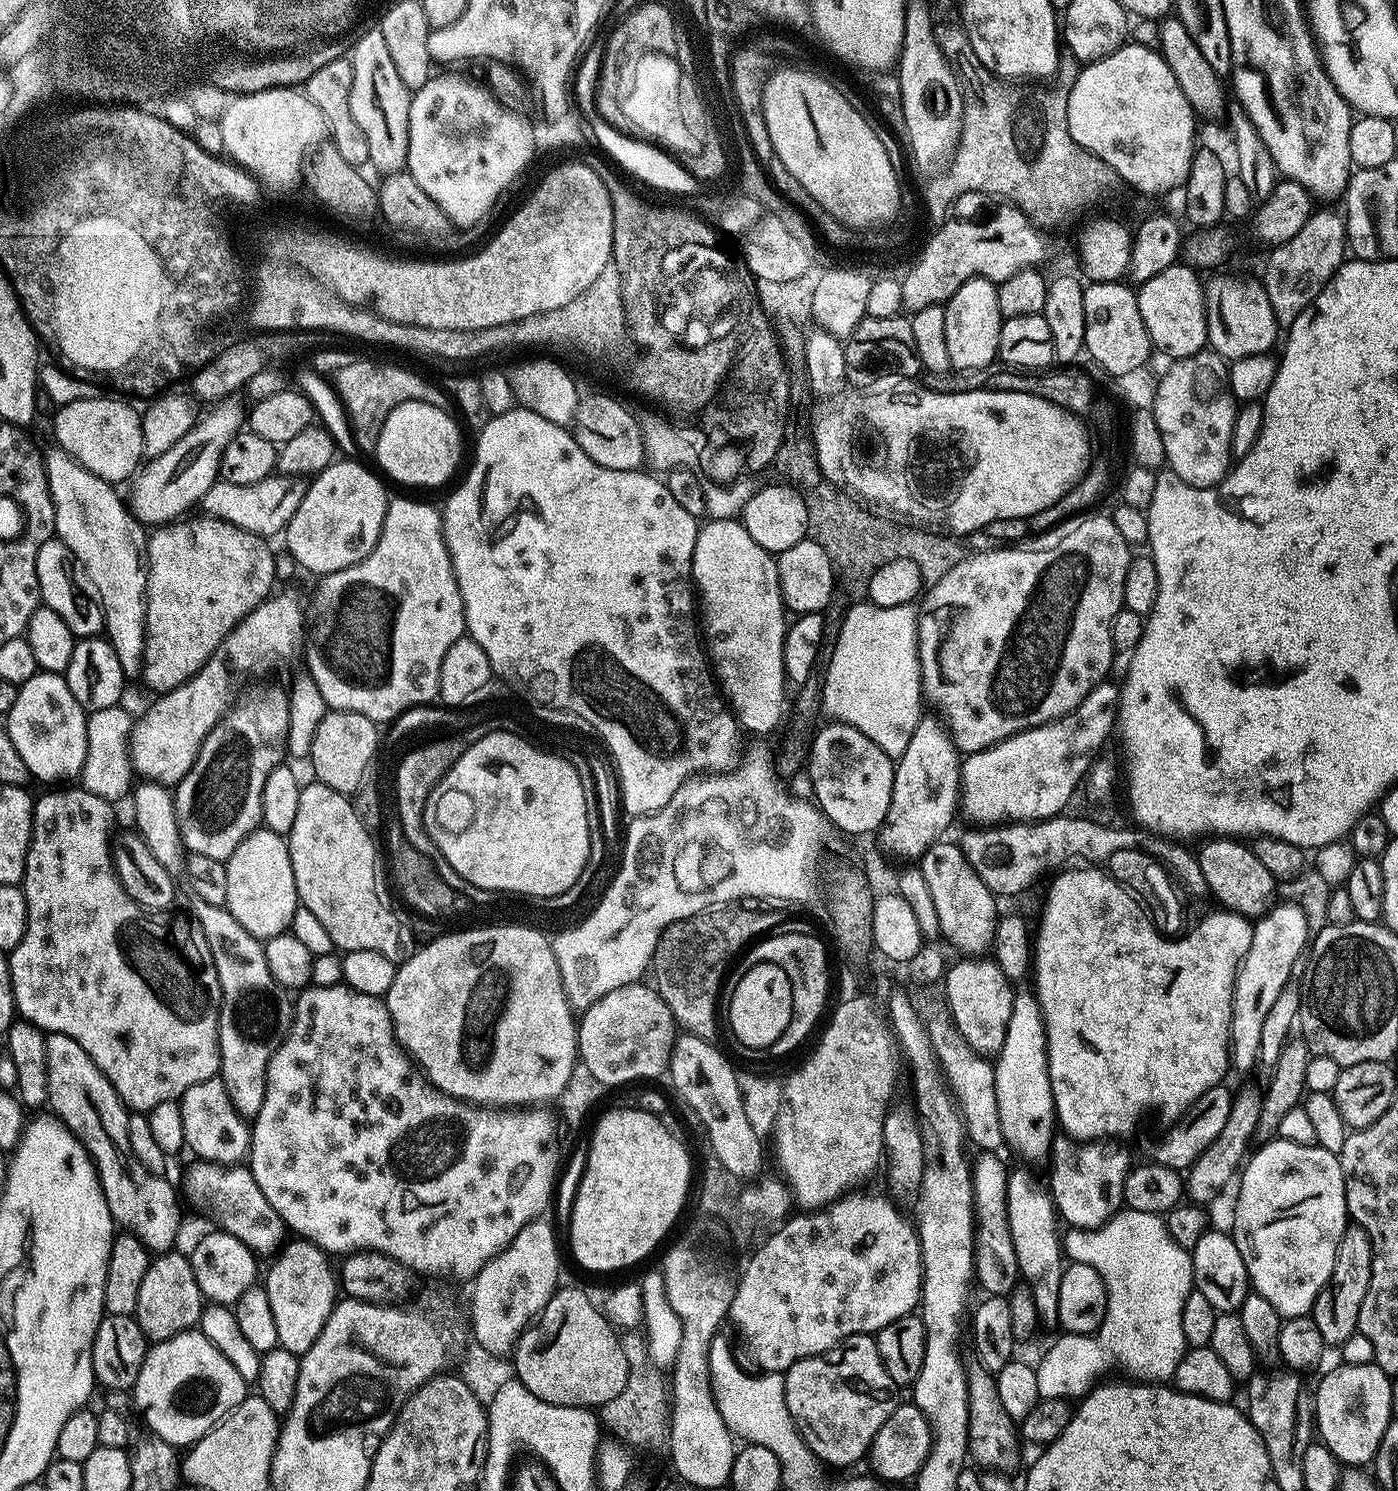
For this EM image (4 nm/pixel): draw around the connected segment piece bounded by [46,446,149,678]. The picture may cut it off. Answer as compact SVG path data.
M60 447L46 456L48 485L56 510L56 536L74 554L90 582L98 590L104 615L104 631L122 662L125 677L139 677L144 661L144 605L148 581L148 537L145 525L132 515L117 489L90 474Z

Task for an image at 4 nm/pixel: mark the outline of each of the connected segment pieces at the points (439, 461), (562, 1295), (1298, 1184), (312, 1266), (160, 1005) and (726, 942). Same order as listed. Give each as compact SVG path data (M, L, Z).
M413 400L402 402L390 410L382 426L382 434L378 434L374 453L374 459L380 463L379 471L389 481L417 484L420 488L436 488L446 483L460 464L460 428L452 421L450 413L438 406Z
M565 1286L557 1287L555 1294L550 1298L550 1302L546 1302L546 1306L541 1310L539 1316L535 1321L528 1325L524 1329L524 1333L520 1335L520 1339L516 1342L514 1349L514 1357L516 1356L516 1370L514 1370L514 1376L522 1382L522 1385L526 1386L527 1390L530 1390L531 1394L535 1397L542 1399L544 1402L553 1403L555 1406L568 1406L568 1407L584 1407L588 1409L599 1409L599 1404L611 1405L620 1394L623 1392L623 1388L627 1384L628 1378L628 1364L626 1355L623 1354L622 1346L620 1345L621 1337L618 1335L617 1329L608 1320L606 1315L599 1307L596 1308L592 1305L592 1300L583 1292L580 1288L564 1288Z
M1273 1138L1259 1145L1260 1149L1253 1151L1247 1157L1242 1171L1239 1173L1240 1189L1236 1192L1236 1209L1232 1212L1232 1228L1230 1235L1233 1242L1238 1246L1238 1254L1242 1254L1242 1262L1246 1262L1246 1274L1249 1285L1254 1289L1255 1295L1266 1298L1274 1310L1278 1310L1281 1318L1289 1316L1309 1315L1316 1301L1316 1295L1322 1289L1328 1287L1328 1279L1334 1270L1334 1258L1338 1254L1338 1242L1342 1238L1344 1229L1350 1223L1348 1207L1346 1206L1346 1190L1344 1189L1344 1179L1342 1178L1342 1166L1339 1155L1319 1146L1298 1146L1294 1142L1286 1142L1279 1138Z
M303 1238L293 1241L271 1261L273 1264L268 1268L268 1277L265 1280L263 1277L262 1287L270 1298L279 1347L302 1357L308 1353L310 1346L314 1346L314 1342L318 1342L318 1334L322 1334L322 1326L326 1326L326 1318L330 1318L338 1303L338 1276L328 1265L329 1257L324 1249L317 1244L309 1244Z
M64 786L61 792L48 792L35 801L32 810L32 845L28 848L28 857L24 867L22 887L28 911L28 929L18 942L18 946L8 956L12 993L16 999L16 1011L31 1024L37 1024L45 1033L57 1032L66 1034L90 1054L94 1066L106 1074L108 1081L114 1086L120 1100L133 1113L146 1114L158 1102L179 1101L180 1097L190 1090L190 1086L198 1086L198 1082L206 1082L217 1075L220 1070L220 982L218 970L214 964L212 950L198 923L191 925L192 932L168 932L164 924L151 920L149 913L134 903L126 894L126 890L116 878L110 863L110 833L112 828L112 808L109 801L98 798L98 794L90 794L82 786Z
M735 903L706 906L690 918L676 920L658 938L658 946L652 955L650 976L656 979L654 981L656 993L664 999L666 1006L670 1006L672 1017L676 1019L677 1025L687 1035L710 1041L717 1039L716 995L720 992L720 983L724 980L724 971L727 970L728 963L730 963L730 968L733 961L741 955L745 946L751 945L757 938L781 927L778 913L759 912L756 908L759 907L737 906Z

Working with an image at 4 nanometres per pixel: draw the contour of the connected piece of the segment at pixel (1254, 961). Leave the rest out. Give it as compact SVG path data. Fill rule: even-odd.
M1277 903L1268 909L1265 916L1253 923L1250 950L1236 972L1236 985L1232 995L1232 1030L1230 1033L1230 1064L1233 1069L1248 1072L1258 1064L1258 1053L1262 1042L1262 1025L1270 1006L1278 1002L1278 994L1293 979L1296 959L1305 955L1310 944L1310 933L1306 916L1296 904Z

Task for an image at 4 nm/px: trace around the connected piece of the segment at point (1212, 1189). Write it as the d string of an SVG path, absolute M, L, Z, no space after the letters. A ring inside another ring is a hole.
M1250 1084L1242 1087L1233 1095L1230 1108L1230 1115L1226 1118L1225 1129L1218 1134L1218 1137L1211 1143L1210 1147L1199 1156L1199 1158L1189 1168L1186 1176L1186 1194L1193 1202L1201 1206L1210 1204L1220 1192L1220 1190L1239 1171L1241 1164L1245 1161L1250 1147L1249 1142L1255 1137L1258 1118L1261 1116L1261 1102L1263 1093L1258 1087Z

